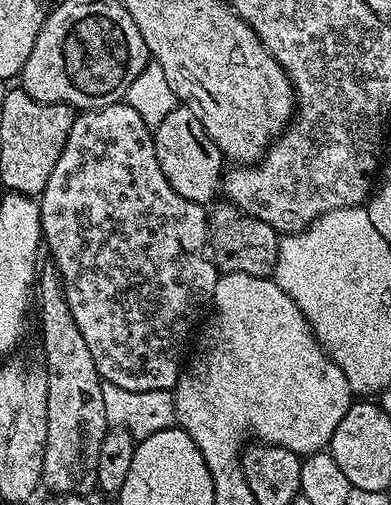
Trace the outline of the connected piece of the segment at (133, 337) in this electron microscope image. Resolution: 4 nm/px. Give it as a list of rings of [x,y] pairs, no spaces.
[[[114,102],[105,108],[85,110],[75,115],[75,123],[69,132],[69,140],[61,152],[61,160],[53,167],[53,176],[49,176],[49,184],[45,184],[43,193],[38,195],[41,212],[41,228],[45,250],[51,253],[50,261],[58,268],[65,288],[65,296],[69,300],[69,312],[73,312],[73,320],[77,320],[77,328],[81,328],[81,336],[85,336],[85,345],[93,356],[93,364],[97,364],[97,372],[104,382],[112,382],[130,392],[153,392],[154,390],[174,391],[179,375],[185,366],[182,358],[187,341],[196,333],[205,308],[210,307],[211,297],[217,288],[220,271],[209,253],[209,214],[204,203],[185,200],[185,196],[173,192],[173,184],[165,180],[165,172],[161,172],[161,164],[157,164],[155,136],[152,127],[137,116],[137,111],[127,103]]]

